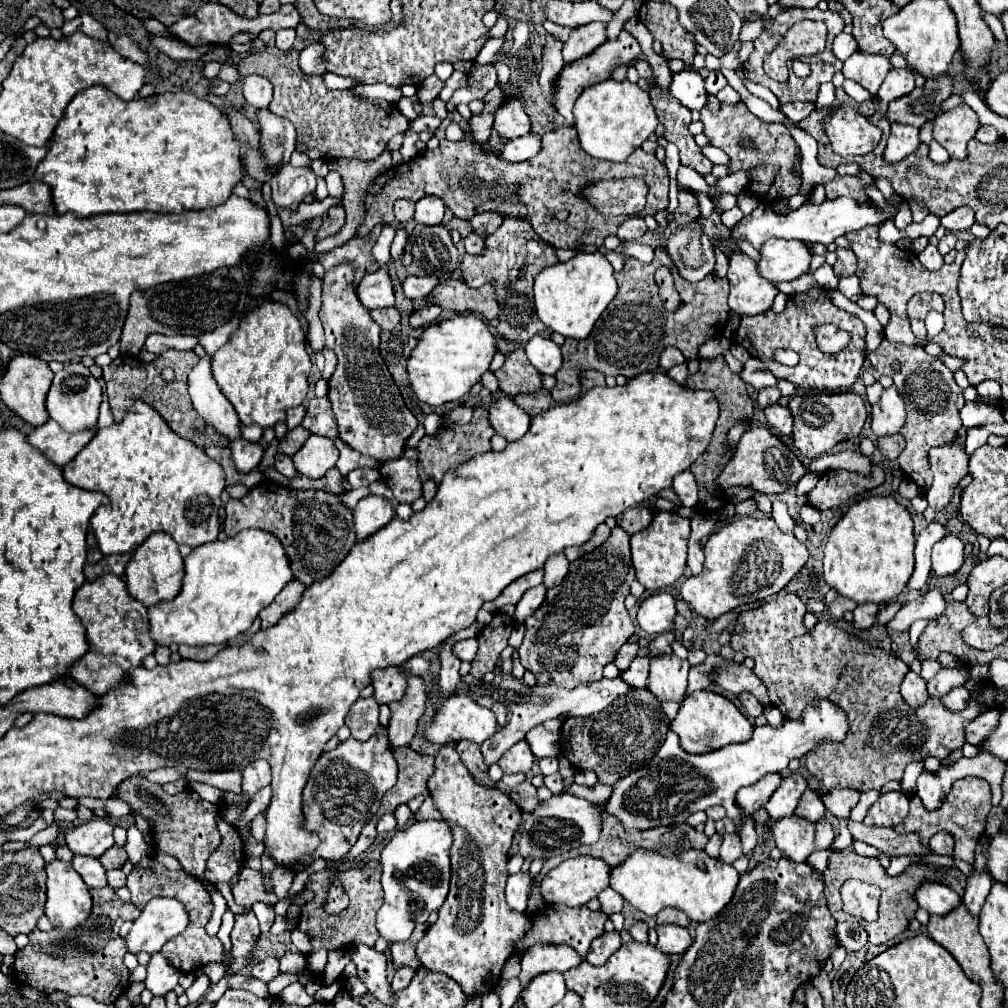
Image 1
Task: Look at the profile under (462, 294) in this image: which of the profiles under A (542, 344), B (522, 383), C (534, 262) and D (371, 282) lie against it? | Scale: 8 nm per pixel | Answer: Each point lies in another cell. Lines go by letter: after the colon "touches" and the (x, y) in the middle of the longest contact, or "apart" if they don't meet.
A: apart
B: apart
C: touches (481, 286)
D: apart

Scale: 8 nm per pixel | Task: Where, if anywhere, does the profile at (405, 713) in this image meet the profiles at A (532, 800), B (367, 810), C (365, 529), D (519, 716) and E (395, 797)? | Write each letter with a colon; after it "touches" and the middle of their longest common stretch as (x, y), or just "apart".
A: apart
B: touches (388, 737)
C: apart
D: apart
E: touches (400, 747)

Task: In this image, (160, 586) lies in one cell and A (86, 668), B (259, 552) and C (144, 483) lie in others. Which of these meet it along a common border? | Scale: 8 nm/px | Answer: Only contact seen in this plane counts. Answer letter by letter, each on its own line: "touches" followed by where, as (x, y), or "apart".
A: touches (132, 595)
B: touches (178, 591)
C: touches (159, 531)

